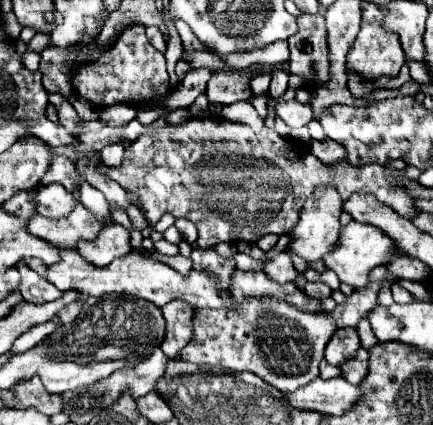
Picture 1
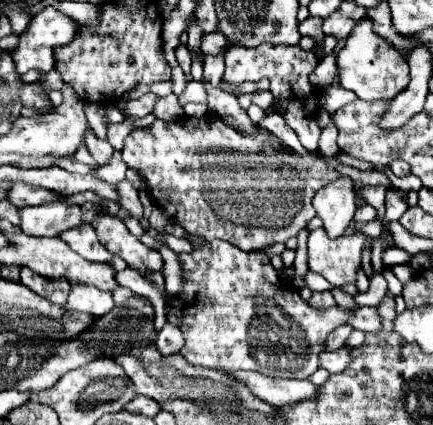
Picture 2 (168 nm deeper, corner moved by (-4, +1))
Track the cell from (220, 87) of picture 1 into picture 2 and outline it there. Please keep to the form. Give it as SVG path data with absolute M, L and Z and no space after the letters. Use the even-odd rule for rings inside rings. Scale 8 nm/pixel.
M261 44L257 48L246 48L236 45L228 50L225 55L225 71L223 80L232 85L239 85L239 82L257 82L261 78L269 78L271 80L271 92L275 96L277 103L277 111L284 115L285 121L297 134L301 144L309 150L315 152L317 150L317 140L321 134L319 124L315 122L313 114L317 108L317 94L313 92L307 76L313 72L313 68L317 66L317 56L315 52L305 52L299 46L273 46L273 44ZM295 98L295 99L293 99ZM307 100L311 100L309 106L309 116L305 114L303 106L307 106ZM295 118L295 120L293 120ZM305 128L305 130L303 130Z

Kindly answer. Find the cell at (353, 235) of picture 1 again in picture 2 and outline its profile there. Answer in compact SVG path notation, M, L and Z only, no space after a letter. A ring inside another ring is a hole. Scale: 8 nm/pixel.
M319 228L309 234L309 270L321 274L333 286L355 284L357 270L361 270L361 254L365 250L367 236L353 232L351 236L339 236L337 240L325 236Z

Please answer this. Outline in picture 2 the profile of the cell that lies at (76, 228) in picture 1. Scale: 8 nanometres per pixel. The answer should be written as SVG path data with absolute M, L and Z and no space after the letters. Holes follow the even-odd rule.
M49 202L21 208L21 230L29 236L59 236L83 224L81 210L67 202Z

